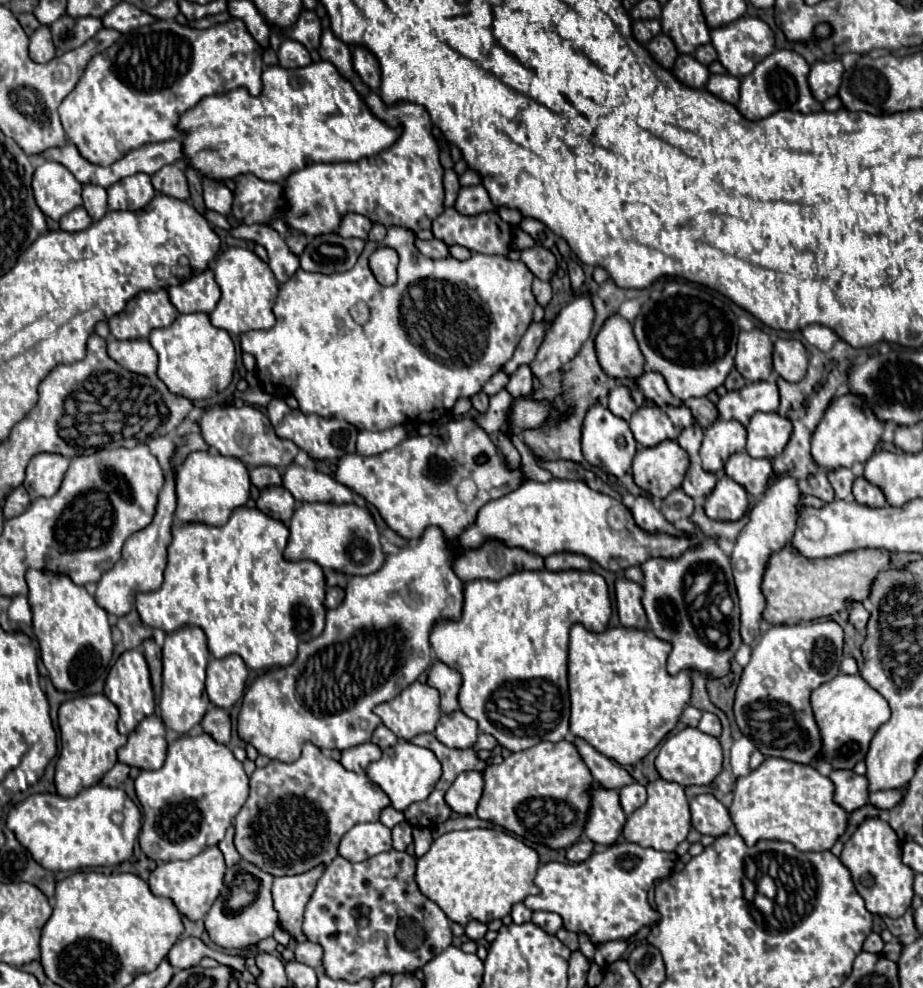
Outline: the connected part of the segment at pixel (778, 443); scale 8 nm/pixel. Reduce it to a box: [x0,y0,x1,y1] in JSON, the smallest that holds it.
[747,413,791,459]

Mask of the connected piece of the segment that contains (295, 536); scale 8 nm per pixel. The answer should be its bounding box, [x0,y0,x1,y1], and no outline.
[283,503,385,575]

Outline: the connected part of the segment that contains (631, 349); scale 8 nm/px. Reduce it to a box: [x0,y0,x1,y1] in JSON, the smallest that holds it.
[595,315,643,379]

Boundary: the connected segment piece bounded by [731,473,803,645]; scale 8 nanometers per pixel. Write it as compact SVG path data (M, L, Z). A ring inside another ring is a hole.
M785 473L779 475L775 479L775 483L765 491L765 495L761 495L753 509L749 511L749 521L747 525L741 529L733 553L731 553L731 567L733 567L733 577L735 577L735 587L739 593L739 605L741 605L741 637L743 643L755 643L755 639L759 637L759 623L761 623L761 613L765 609L765 599L761 593L761 579L763 579L763 571L767 565L767 559L771 557L771 553L779 551L781 547L785 547L789 543L789 539L793 537L793 531L797 527L797 515L799 509L803 505L803 493L801 487L797 483L797 479L793 479L793 475ZM755 629L757 633L751 635L749 631Z

